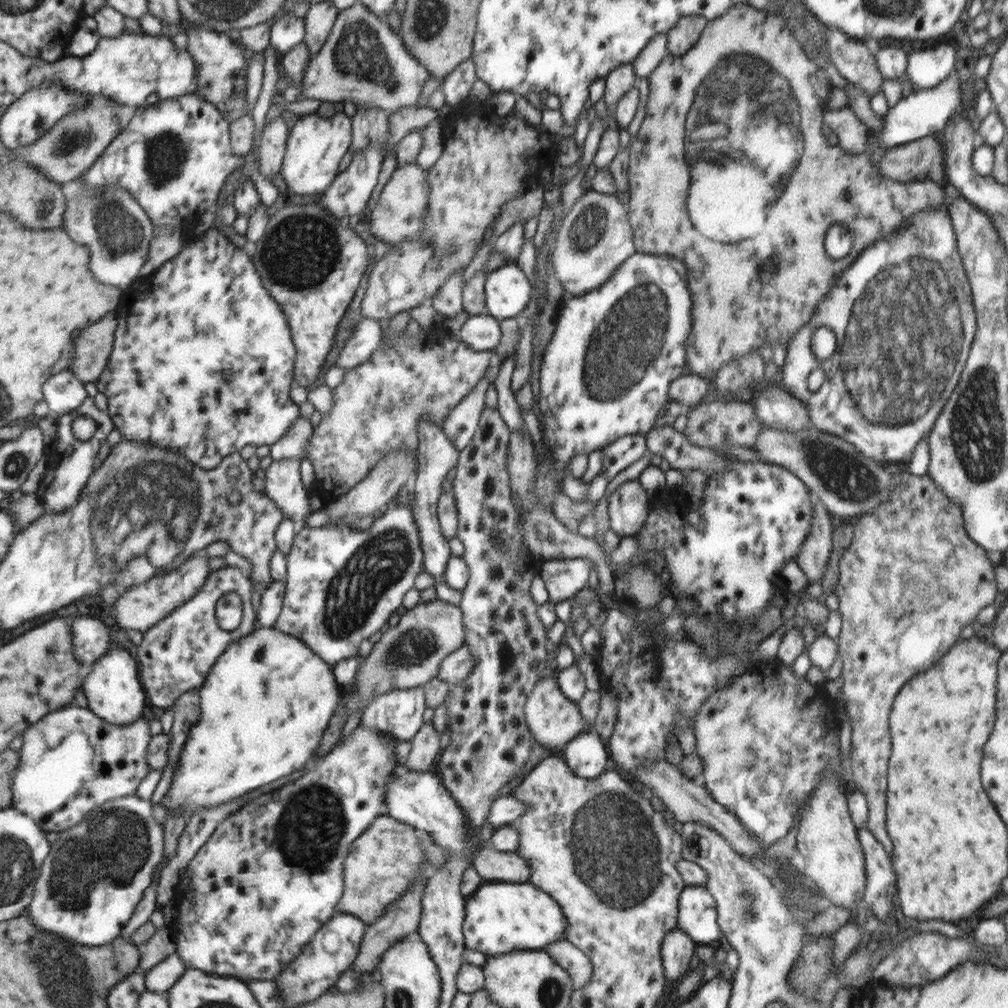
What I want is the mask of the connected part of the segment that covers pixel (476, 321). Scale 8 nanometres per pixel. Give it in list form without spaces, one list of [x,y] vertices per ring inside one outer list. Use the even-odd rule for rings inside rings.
[[[479,314],[470,315],[463,322],[456,338],[465,342],[471,350],[481,352],[493,350],[499,343],[500,336],[499,321],[487,314]]]

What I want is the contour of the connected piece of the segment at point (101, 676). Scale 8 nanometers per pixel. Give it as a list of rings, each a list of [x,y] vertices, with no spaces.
[[[112,646],[112,650],[97,660],[84,678],[82,690],[87,698],[87,707],[96,716],[116,726],[133,725],[141,719],[147,706],[147,694],[141,678],[137,680],[137,662],[133,658],[125,648]]]

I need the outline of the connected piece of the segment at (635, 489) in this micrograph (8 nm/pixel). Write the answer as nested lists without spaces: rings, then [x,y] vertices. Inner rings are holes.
[[[635,479],[617,486],[607,498],[611,530],[621,538],[635,536],[647,520],[647,500],[644,488]]]

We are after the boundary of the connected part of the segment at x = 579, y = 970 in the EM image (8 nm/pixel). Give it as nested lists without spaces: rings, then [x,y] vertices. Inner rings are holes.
[[[564,936],[557,939],[548,948],[543,949],[553,960],[564,967],[572,978],[573,990],[581,989],[591,977],[591,964],[588,956],[580,948],[571,944]]]

